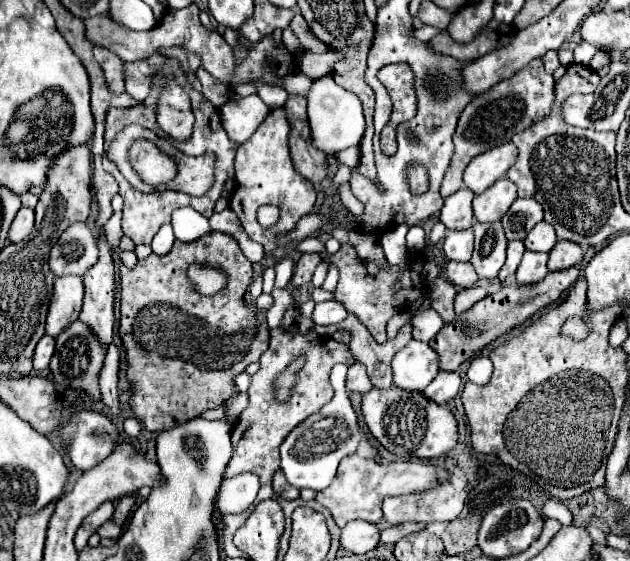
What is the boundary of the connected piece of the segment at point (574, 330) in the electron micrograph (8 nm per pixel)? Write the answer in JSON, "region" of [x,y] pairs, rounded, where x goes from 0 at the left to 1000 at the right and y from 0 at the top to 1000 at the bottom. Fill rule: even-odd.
{"region":[[[902,565],[892,583],[895,583],[892,597],[908,604],[908,608],[924,608],[933,597],[933,579],[930,579],[930,572],[924,565]],[[898,576],[905,576],[905,583]]]}

